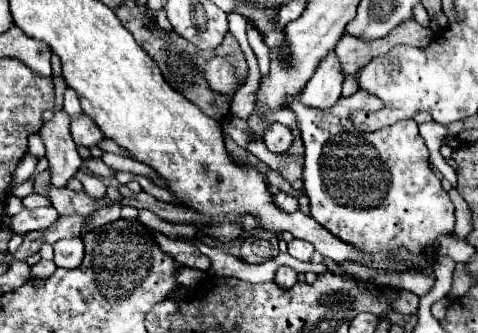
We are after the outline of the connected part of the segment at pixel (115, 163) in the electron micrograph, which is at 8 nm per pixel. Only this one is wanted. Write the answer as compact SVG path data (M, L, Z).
M102 153L102 161L114 169L114 171L128 171L128 157L114 155L114 153Z

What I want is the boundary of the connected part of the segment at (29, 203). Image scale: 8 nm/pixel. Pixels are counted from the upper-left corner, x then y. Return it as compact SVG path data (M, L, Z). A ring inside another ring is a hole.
M32 193L32 195L24 197L24 199L22 199L22 203L24 203L24 207L26 207L26 209L36 209L36 207L48 207L48 205L50 205L50 199L40 197L40 195Z

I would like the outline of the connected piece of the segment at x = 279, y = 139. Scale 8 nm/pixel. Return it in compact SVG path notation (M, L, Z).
M274 123L272 129L268 129L268 133L264 133L264 143L266 143L268 151L272 151L272 153L286 153L288 147L292 145L292 141L294 141L294 137L292 137L290 129L280 123Z

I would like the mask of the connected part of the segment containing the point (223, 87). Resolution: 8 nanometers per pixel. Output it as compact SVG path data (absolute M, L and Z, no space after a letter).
M218 55L206 61L204 77L210 83L210 87L220 91L222 95L234 95L234 91L240 87L234 77L232 65L224 57L218 57Z

